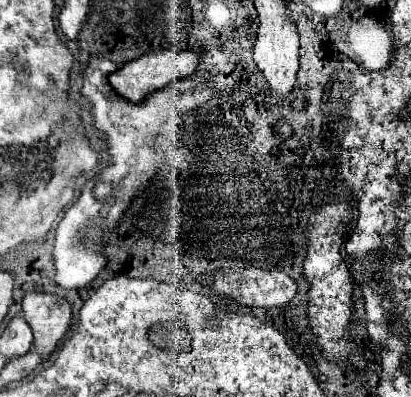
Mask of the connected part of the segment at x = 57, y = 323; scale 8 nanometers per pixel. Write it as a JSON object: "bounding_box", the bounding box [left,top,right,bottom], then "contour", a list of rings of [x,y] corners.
{"bounding_box":[23,293,71,359],"contour":[[[27,293],[23,297],[23,313],[33,331],[33,349],[41,359],[47,359],[71,325],[69,303],[49,293]]]}

